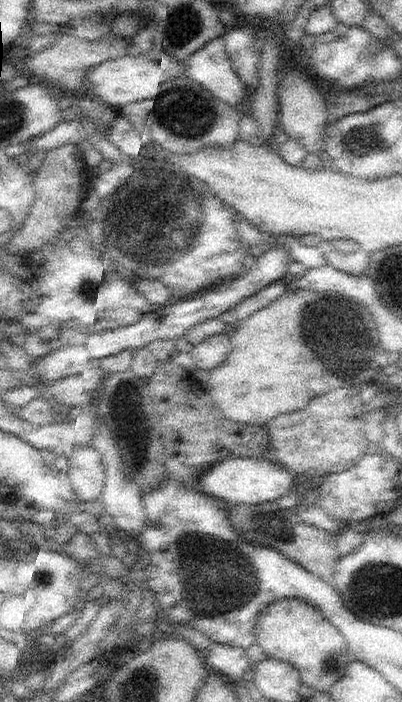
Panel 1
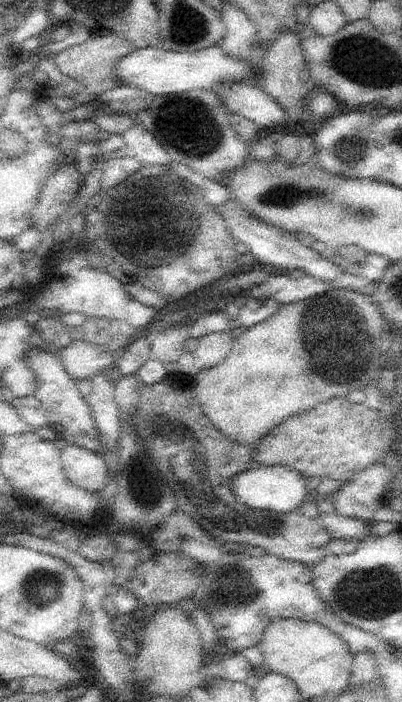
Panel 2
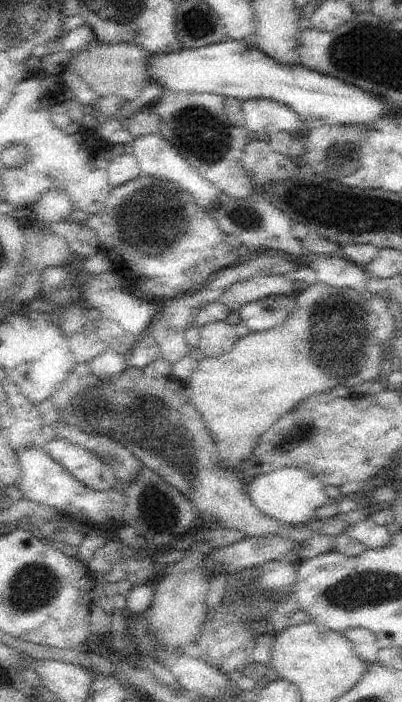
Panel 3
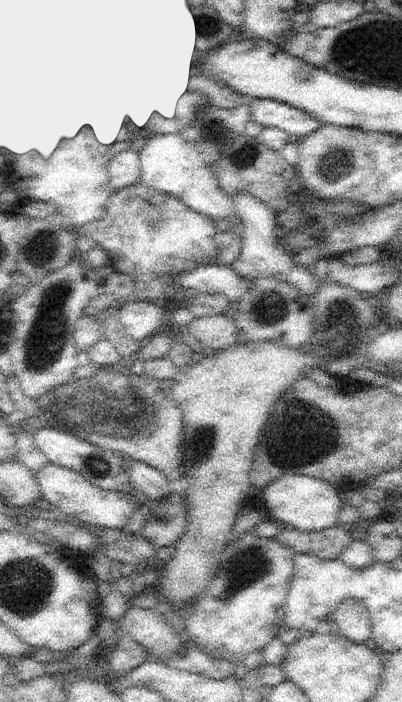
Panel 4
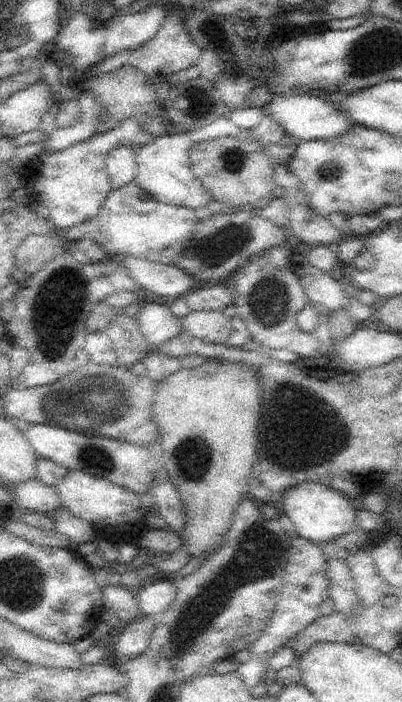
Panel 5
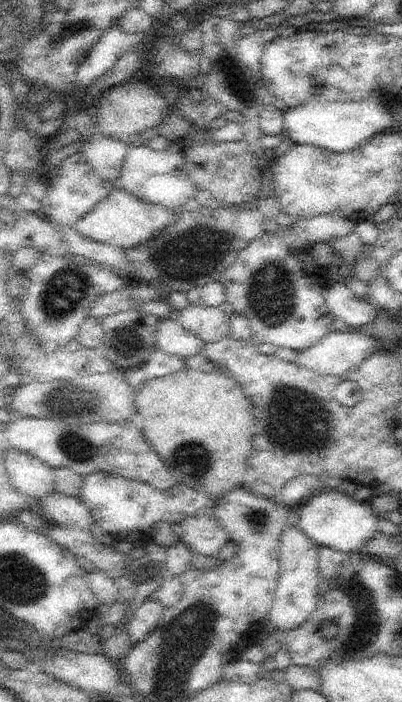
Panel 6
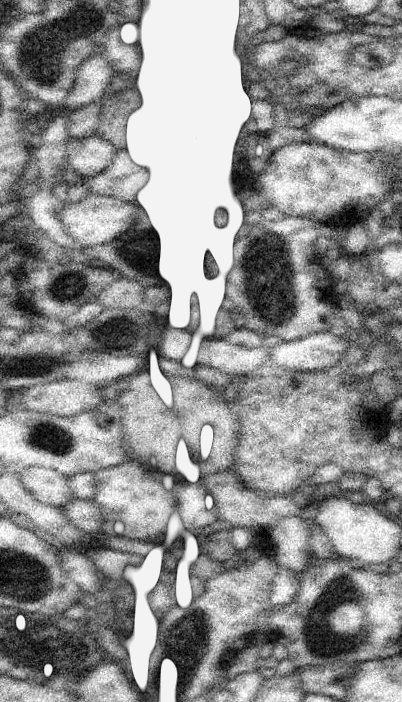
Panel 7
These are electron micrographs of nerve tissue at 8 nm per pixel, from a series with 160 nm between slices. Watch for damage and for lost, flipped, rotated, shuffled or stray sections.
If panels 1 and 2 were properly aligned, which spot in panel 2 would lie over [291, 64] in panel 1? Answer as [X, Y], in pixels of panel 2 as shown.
[290, 71]

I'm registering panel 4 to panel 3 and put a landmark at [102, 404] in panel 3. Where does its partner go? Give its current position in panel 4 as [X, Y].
[102, 404]

